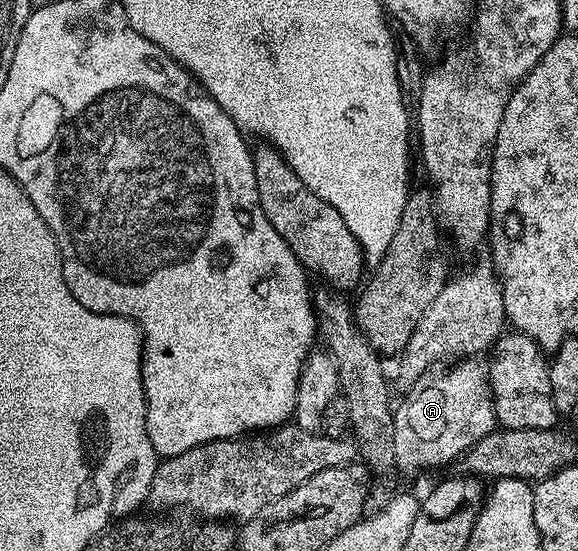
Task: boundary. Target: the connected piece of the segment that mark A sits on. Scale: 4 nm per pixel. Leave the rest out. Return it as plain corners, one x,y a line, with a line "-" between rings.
461,359
446,373
430,372
412,386
401,406
393,409
393,446
397,469
417,473
420,469
452,466
479,439
498,428
489,374
477,359

